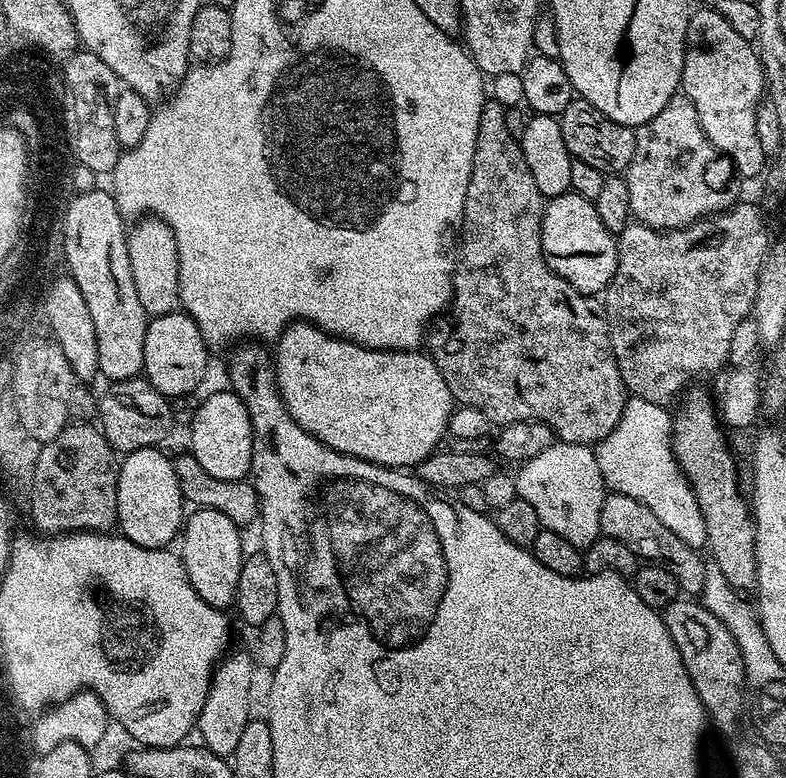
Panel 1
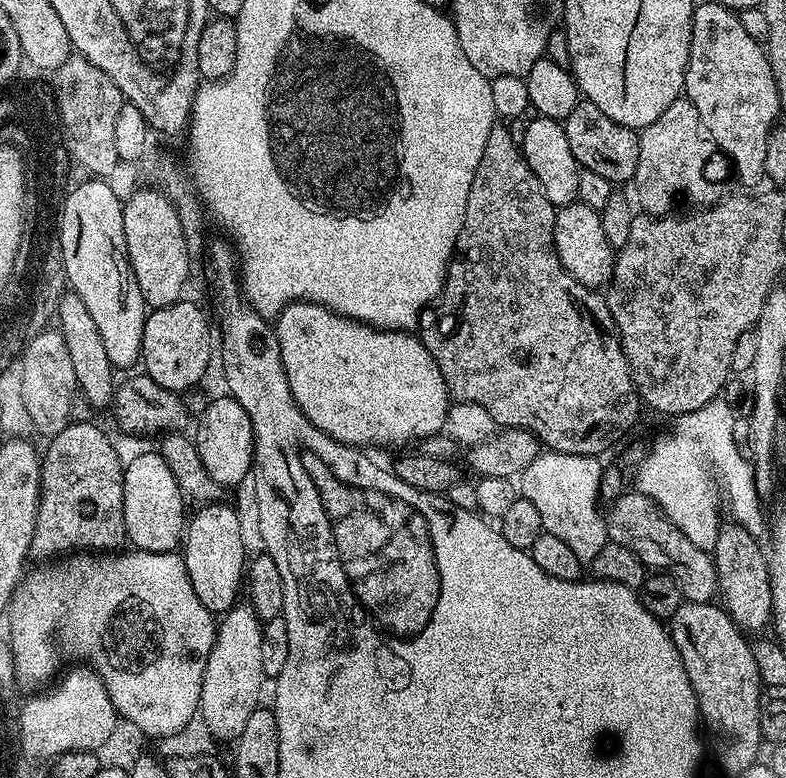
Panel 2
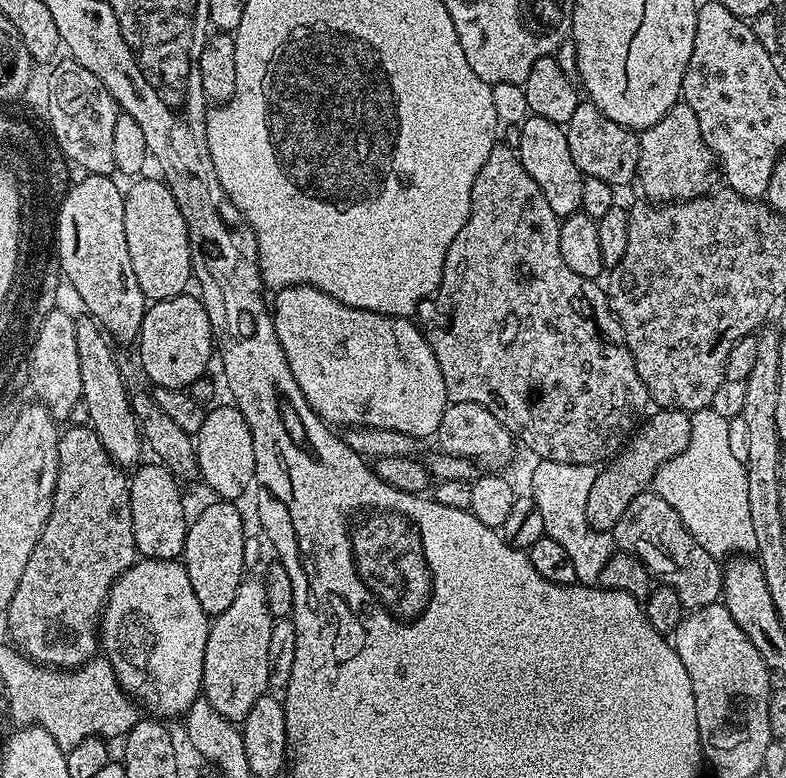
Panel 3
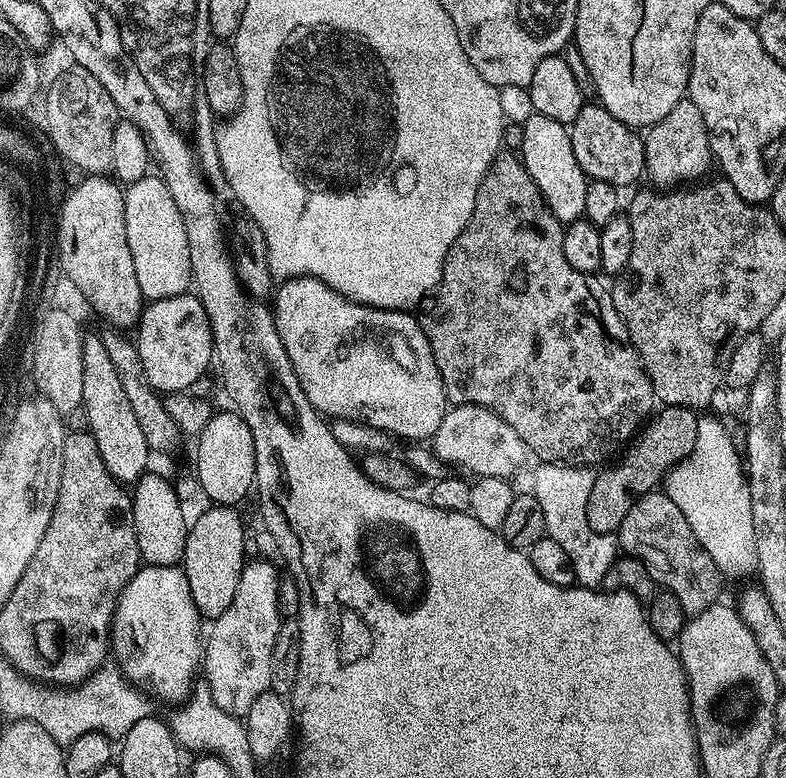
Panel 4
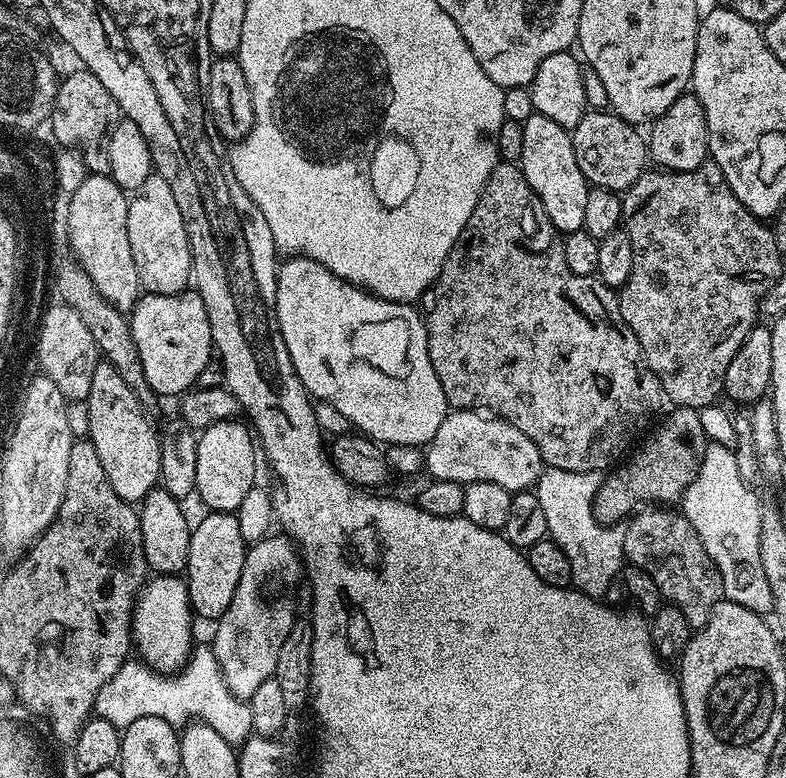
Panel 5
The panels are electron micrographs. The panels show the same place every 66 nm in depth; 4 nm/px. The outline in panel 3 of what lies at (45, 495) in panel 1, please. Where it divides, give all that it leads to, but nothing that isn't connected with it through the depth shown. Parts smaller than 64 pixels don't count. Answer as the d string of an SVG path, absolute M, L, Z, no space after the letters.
M68 426L60 433L58 442L58 478L54 486L54 498L52 499L52 509L50 518L44 524L33 553L30 554L29 561L22 573L21 581L18 582L17 589L14 590L13 598L9 603L6 613L8 620L8 632L12 635L11 643L25 657L42 666L52 668L63 668L66 670L81 668L85 661L93 659L98 650L98 629L100 617L104 615L104 605L108 602L108 595L114 586L117 578L124 573L130 565L135 564L138 559L136 543L134 542L134 522L130 518L130 490L128 489L129 477L115 464L108 454L106 446L98 438L98 434L91 426Z

